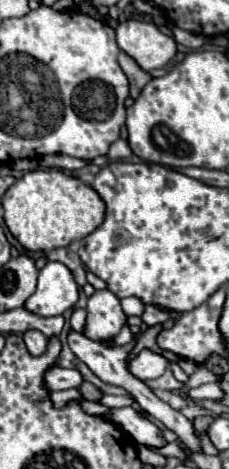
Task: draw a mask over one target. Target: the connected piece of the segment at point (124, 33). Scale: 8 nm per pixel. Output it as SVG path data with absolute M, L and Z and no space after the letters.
M129 19L117 27L117 45L137 61L143 71L163 67L177 53L173 37L161 33L153 23Z

